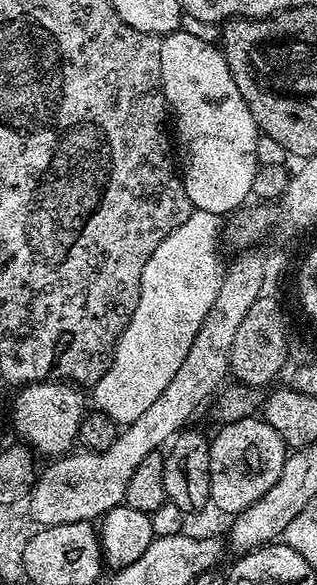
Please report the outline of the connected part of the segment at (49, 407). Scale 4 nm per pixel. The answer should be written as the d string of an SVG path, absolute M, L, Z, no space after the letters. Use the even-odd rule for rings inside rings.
M60 379L35 381L23 388L17 416L17 426L23 430L20 440L38 454L50 453L49 457L53 459L68 454L74 448L73 441L75 445L78 440L87 412L87 397L80 391L76 384Z

